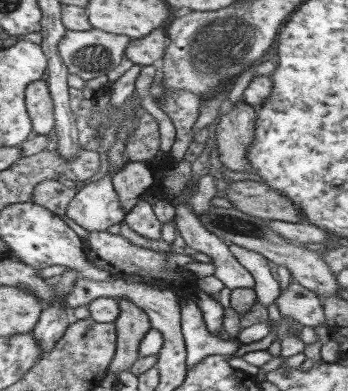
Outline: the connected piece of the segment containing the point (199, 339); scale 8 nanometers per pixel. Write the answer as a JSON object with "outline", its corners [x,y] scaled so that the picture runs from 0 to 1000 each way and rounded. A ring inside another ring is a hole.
{"outline":[[[520,767],[517,777],[517,849],[529,867],[534,898],[534,944],[555,939],[566,923],[578,923],[595,908],[638,908],[675,903],[698,880],[681,864],[641,870],[612,859],[583,824],[578,793],[557,770]]]}

